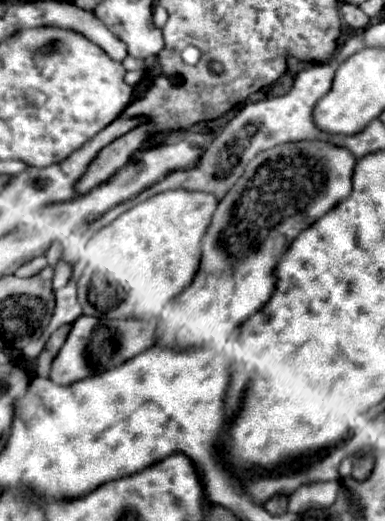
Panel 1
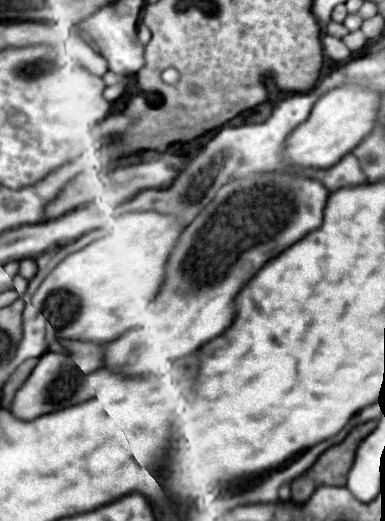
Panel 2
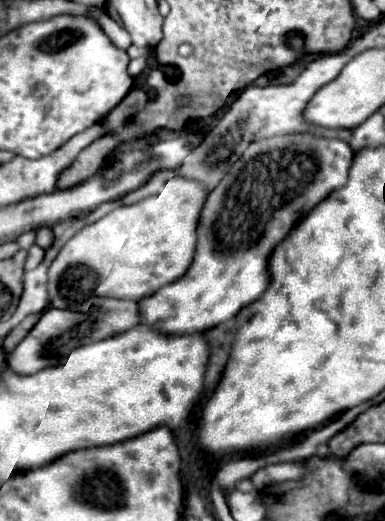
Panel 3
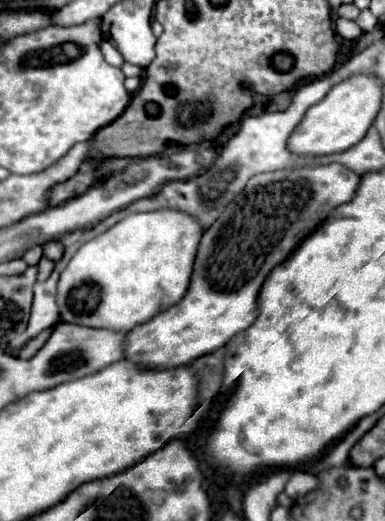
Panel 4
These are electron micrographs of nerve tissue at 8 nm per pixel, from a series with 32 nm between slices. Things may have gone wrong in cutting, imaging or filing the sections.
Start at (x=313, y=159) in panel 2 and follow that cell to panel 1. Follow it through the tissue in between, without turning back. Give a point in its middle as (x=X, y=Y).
(x=365, y=86)

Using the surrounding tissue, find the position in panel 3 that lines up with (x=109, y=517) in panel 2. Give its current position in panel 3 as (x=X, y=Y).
(x=135, y=453)

